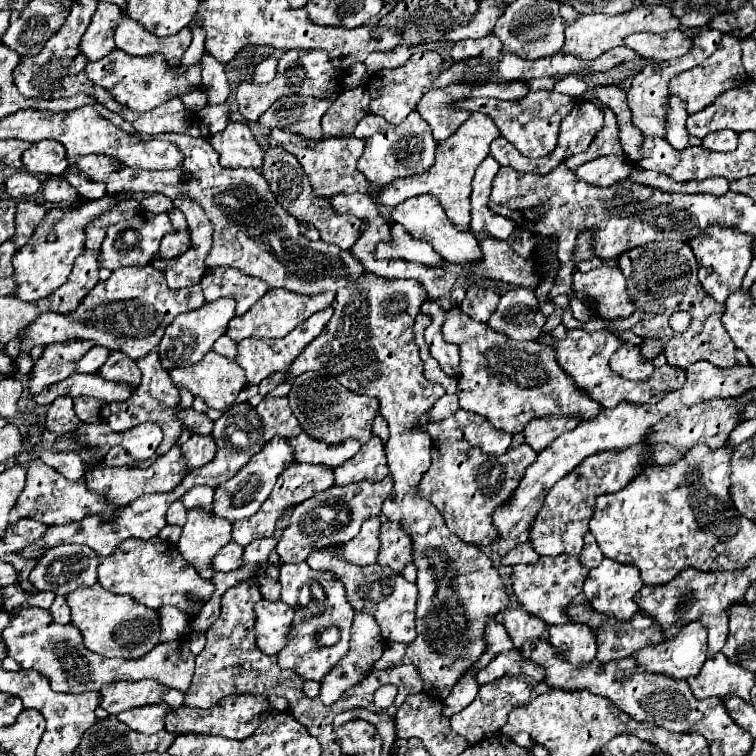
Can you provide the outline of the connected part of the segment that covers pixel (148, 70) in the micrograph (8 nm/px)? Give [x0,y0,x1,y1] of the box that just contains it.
[85,50,201,112]

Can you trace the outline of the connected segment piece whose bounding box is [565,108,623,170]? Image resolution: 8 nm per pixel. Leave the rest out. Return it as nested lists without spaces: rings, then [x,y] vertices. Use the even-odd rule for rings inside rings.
[[[609,108],[603,110],[604,113],[604,126],[601,128],[601,132],[598,132],[593,139],[589,148],[580,154],[567,158],[567,166],[569,168],[579,168],[581,164],[594,160],[601,156],[607,156],[609,154],[623,154],[623,150],[618,137],[619,126],[617,126],[617,120],[615,120],[615,114]]]

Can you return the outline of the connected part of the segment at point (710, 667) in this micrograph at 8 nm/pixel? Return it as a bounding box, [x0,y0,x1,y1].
[687,652,755,702]

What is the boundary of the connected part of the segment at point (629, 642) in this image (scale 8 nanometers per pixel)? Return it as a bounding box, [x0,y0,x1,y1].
[567,592,665,664]

